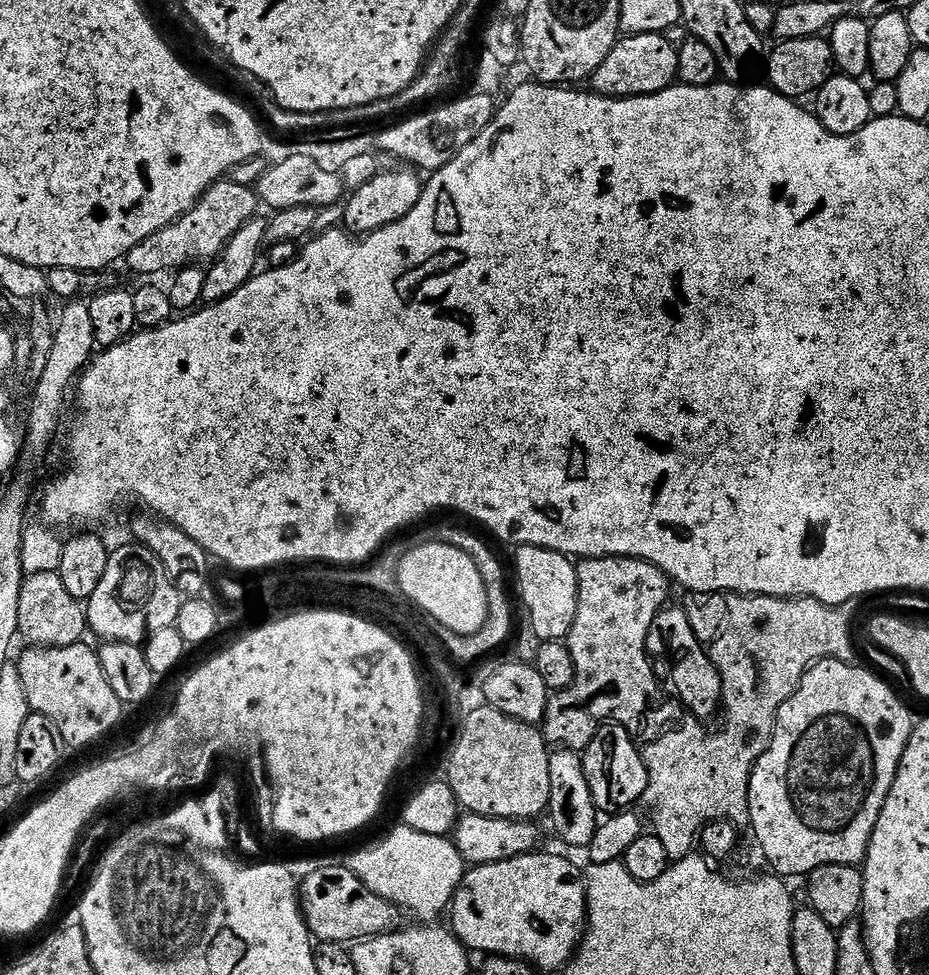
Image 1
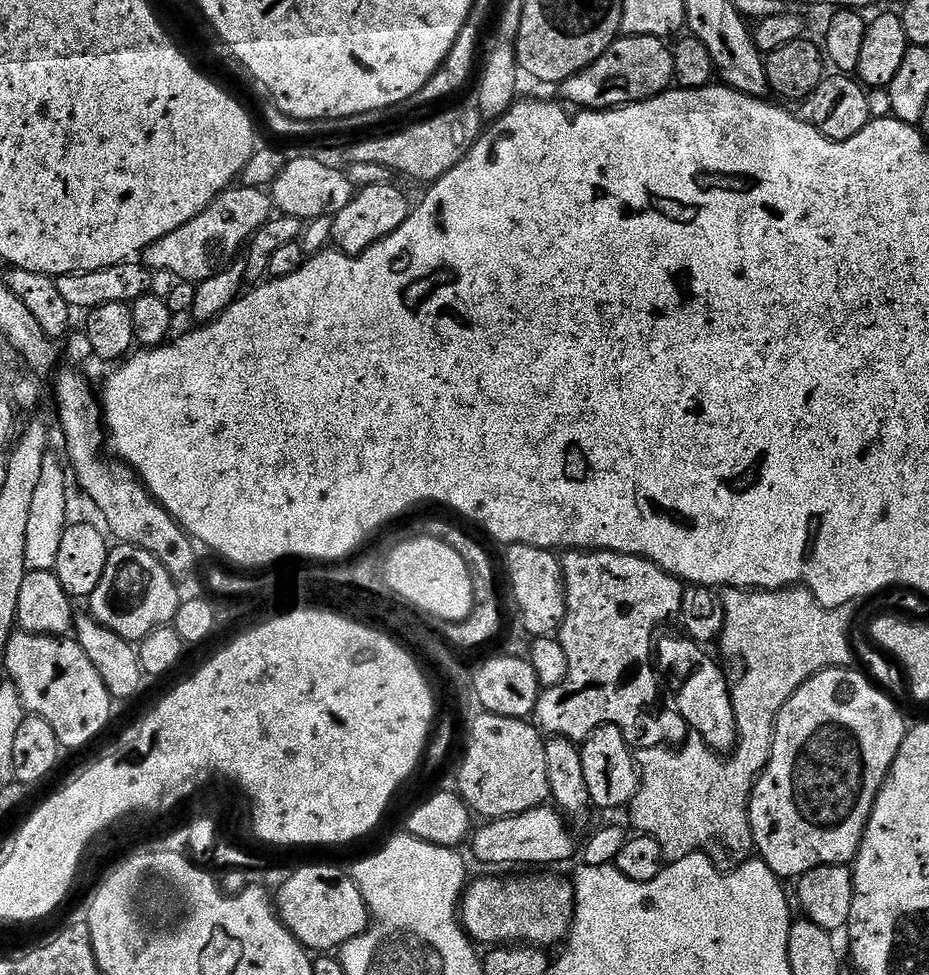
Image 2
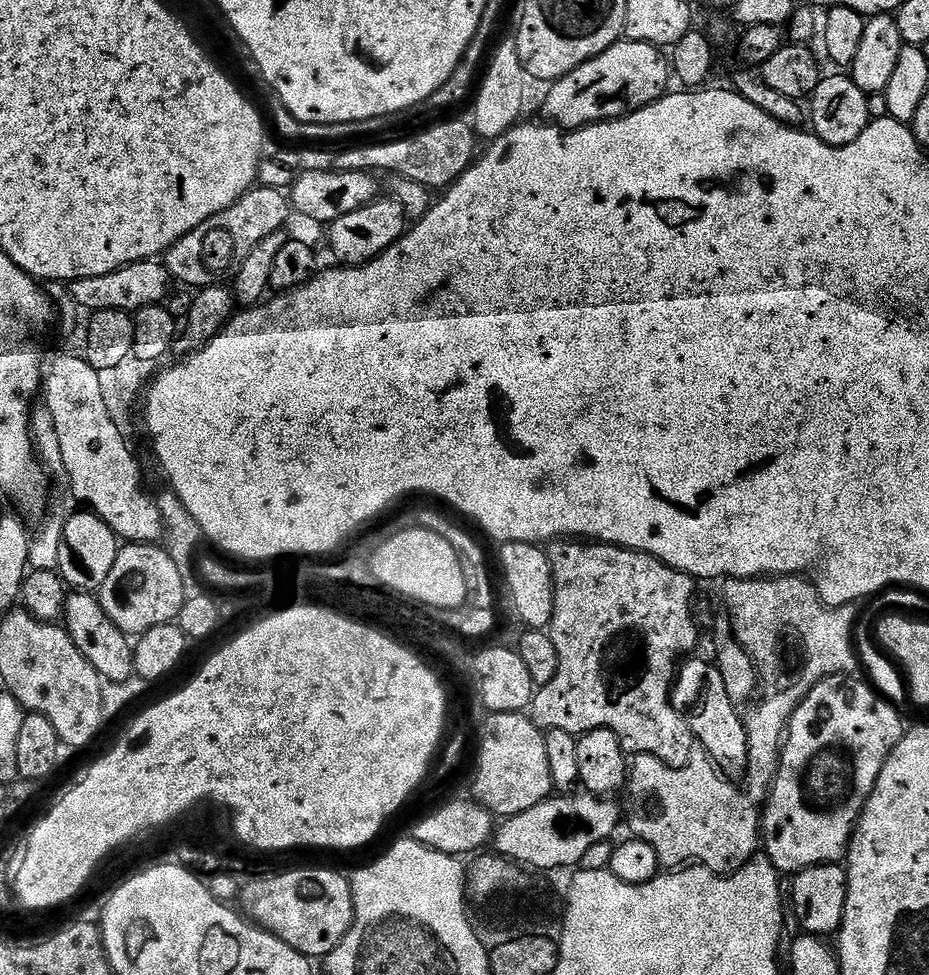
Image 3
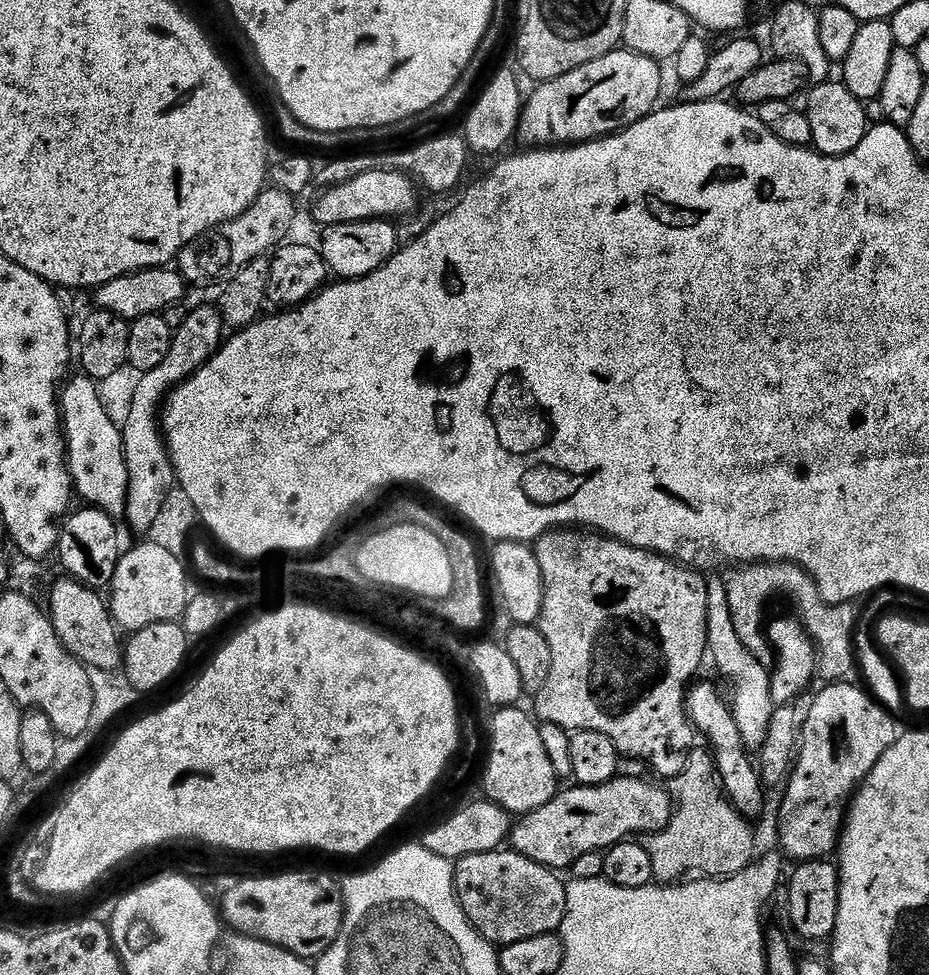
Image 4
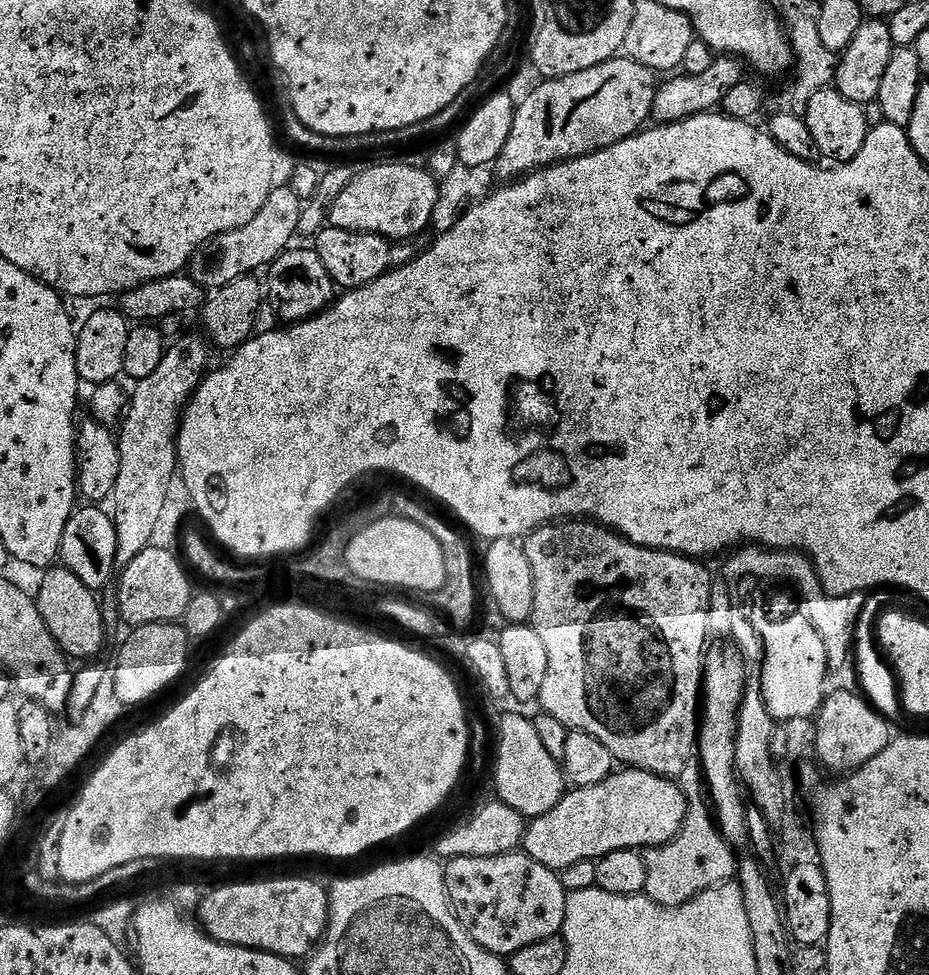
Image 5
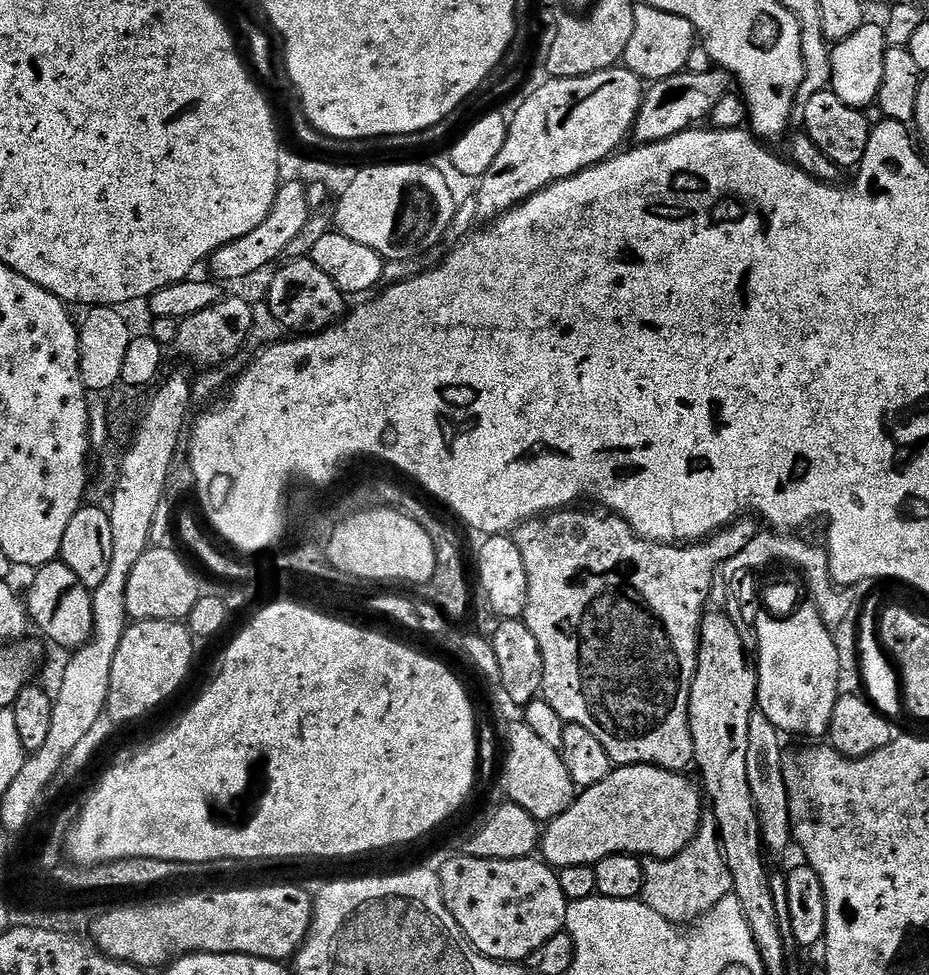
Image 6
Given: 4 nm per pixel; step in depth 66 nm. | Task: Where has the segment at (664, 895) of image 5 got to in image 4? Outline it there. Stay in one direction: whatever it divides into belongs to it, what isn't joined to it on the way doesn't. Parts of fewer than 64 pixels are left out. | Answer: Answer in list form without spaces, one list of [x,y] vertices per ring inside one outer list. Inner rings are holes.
[[[689,767],[671,784],[674,811],[670,822],[662,831],[647,833],[642,840],[646,854],[650,854],[650,862],[654,862],[656,880],[661,885],[671,886],[693,874],[704,878],[737,876],[753,863],[755,856],[752,855],[756,852],[753,825],[722,791],[711,767]]]

